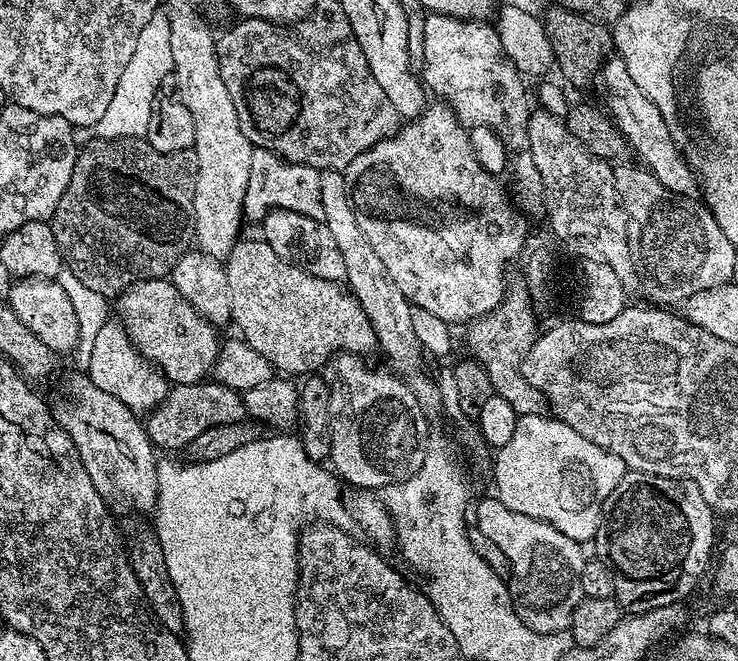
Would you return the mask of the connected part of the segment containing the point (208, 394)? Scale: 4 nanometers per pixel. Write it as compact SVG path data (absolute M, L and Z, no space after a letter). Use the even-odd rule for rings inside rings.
M215 382L177 384L169 387L164 401L152 409L145 419L148 437L157 449L184 450L190 442L194 442L194 438L198 438L198 434L206 434L206 430L214 426L245 419L244 398L239 391L236 393L236 390L235 387Z

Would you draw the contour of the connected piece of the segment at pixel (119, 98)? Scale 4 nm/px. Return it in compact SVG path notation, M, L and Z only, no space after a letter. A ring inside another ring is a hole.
M157 14L150 18L150 22L146 22L146 26L142 26L142 34L138 34L134 54L130 62L126 62L122 78L118 78L118 90L114 90L110 106L106 106L106 114L102 114L102 118L92 124L91 139L126 140L147 137L152 109L158 103L162 82L172 76L173 62L174 54L170 50L170 22L167 15Z

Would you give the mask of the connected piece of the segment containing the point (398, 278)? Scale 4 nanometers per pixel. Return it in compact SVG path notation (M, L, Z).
M432 103L415 120L407 121L399 132L357 151L342 175L358 226L362 226L362 234L366 234L366 242L370 242L378 258L382 258L386 274L394 278L394 286L402 290L412 306L430 310L448 325L464 326L493 312L503 302L504 271L524 248L524 228L509 189L507 192L480 165L464 133L465 125L447 104Z

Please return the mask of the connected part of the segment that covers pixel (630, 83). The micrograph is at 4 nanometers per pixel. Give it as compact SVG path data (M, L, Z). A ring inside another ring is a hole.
M618 54L609 55L600 68L594 81L594 88L600 91L603 107L607 109L613 120L616 121L618 130L628 139L628 147L633 153L637 152L639 163L666 186L666 190L674 190L683 196L692 196L697 191L698 181L695 172L688 164L688 160L680 153L680 148L672 140L670 130L658 114L658 106L642 89L630 78L630 70L626 70L626 62Z

